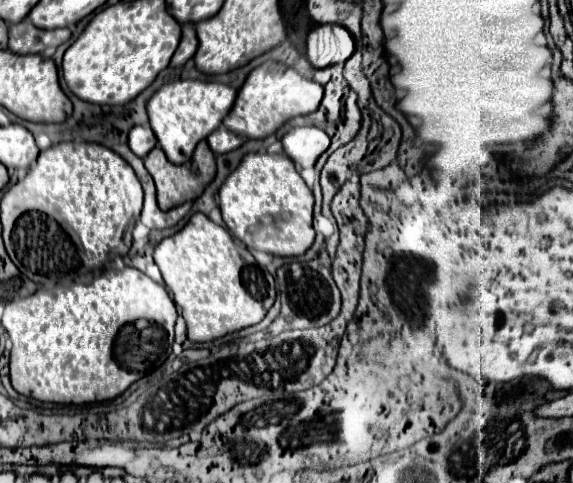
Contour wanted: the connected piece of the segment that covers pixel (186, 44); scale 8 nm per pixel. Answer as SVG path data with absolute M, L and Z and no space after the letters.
M184 24L182 26L182 40L180 40L180 46L176 50L176 54L172 56L172 66L184 66L194 54L196 54L196 48L198 48L198 38L196 38L196 32L192 30L190 24Z

